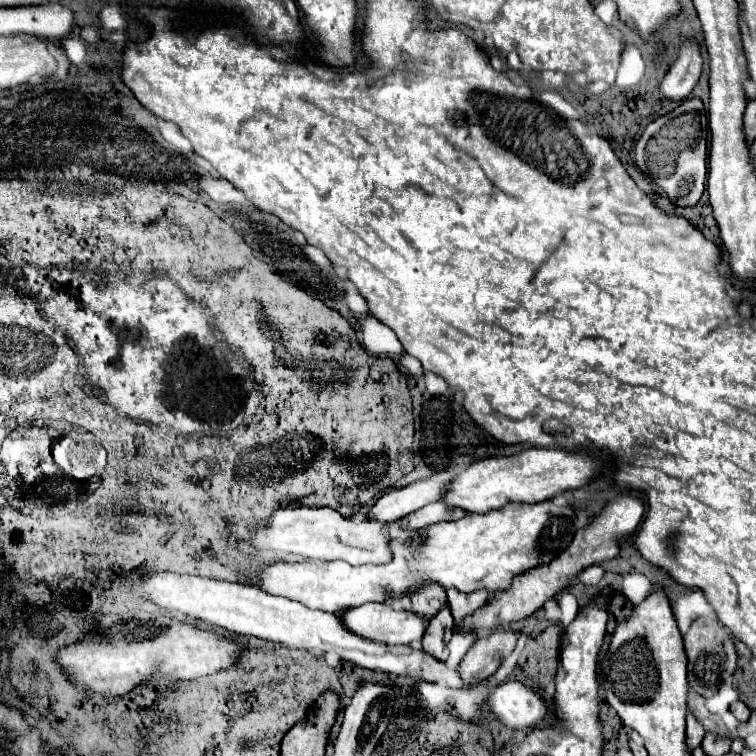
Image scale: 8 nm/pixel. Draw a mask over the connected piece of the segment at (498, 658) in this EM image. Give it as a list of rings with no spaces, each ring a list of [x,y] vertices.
[[[498,630],[488,636],[476,638],[476,642],[466,652],[460,664],[462,680],[466,680],[466,684],[476,684],[480,680],[490,678],[500,668],[504,658],[512,654],[516,642],[518,642],[516,630]]]

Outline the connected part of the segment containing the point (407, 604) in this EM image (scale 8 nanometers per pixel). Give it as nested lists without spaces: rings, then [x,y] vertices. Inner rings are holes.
[[[424,582],[422,586],[416,586],[414,590],[402,594],[398,600],[398,606],[404,610],[412,610],[424,616],[434,616],[438,608],[446,604],[446,590],[436,582]]]

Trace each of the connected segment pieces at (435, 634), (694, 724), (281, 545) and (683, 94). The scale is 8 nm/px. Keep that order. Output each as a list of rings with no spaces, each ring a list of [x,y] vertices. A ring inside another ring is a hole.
[[[446,604],[432,620],[430,620],[430,632],[422,640],[422,648],[426,648],[432,656],[438,656],[440,660],[448,658],[448,640],[452,638],[450,626],[454,624],[450,606]]]
[[[688,712],[688,716],[686,716],[686,736],[688,736],[688,748],[690,748],[690,750],[694,750],[696,746],[700,746],[700,742],[702,742],[702,738],[704,738],[704,734],[706,734],[704,726],[698,722],[698,718],[696,718],[692,712]]]
[[[282,508],[274,512],[266,522],[260,522],[260,530],[250,538],[256,550],[274,550],[278,554],[296,554],[308,560],[344,560],[348,564],[388,564],[392,560],[386,524],[378,520],[344,518],[332,508]]]
[[[686,38],[684,44],[680,46],[678,60],[668,70],[666,78],[660,84],[662,96],[674,102],[688,98],[700,80],[702,64],[704,60],[702,60],[700,44],[694,38]]]

